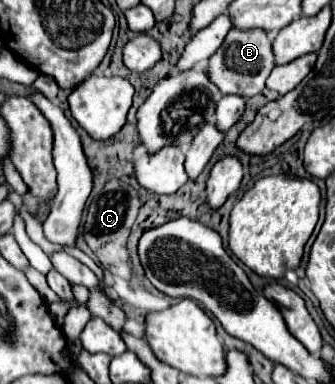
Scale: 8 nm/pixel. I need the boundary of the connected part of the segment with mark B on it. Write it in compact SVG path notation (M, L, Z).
M231 28L225 36L225 42L219 46L219 50L209 58L209 78L213 84L219 86L223 94L239 94L243 98L251 98L259 94L265 88L265 80L271 74L275 66L275 54L273 44L267 30L253 28L253 30L237 30Z

